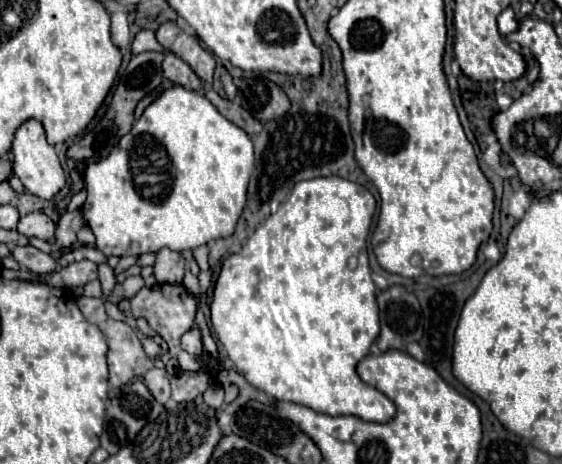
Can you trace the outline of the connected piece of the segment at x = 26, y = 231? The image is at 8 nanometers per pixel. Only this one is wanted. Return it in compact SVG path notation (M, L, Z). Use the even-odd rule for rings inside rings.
M32 212L24 218L20 218L20 222L18 222L18 232L28 238L34 236L34 238L42 238L42 240L52 242L54 230L56 230L56 224L44 212Z

